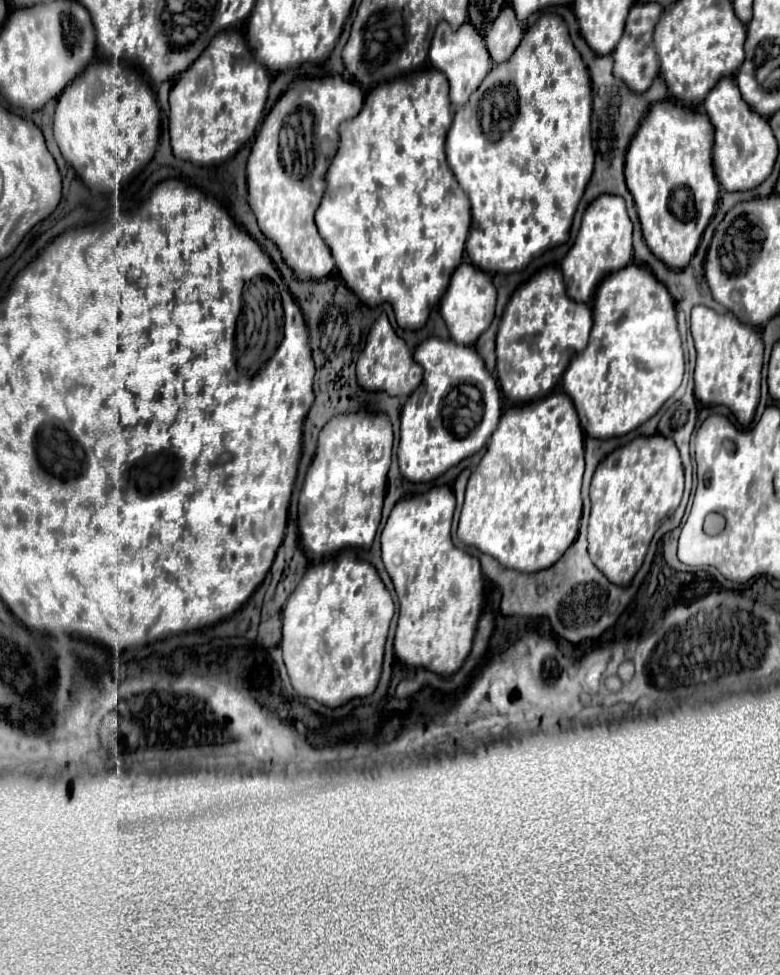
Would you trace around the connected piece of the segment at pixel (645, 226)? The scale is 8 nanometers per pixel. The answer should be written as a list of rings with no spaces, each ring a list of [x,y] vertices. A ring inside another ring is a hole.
[[[663,101],[649,111],[629,145],[625,179],[635,199],[643,239],[669,269],[683,269],[697,251],[701,235],[715,215],[719,183],[713,171],[713,127],[707,115]]]

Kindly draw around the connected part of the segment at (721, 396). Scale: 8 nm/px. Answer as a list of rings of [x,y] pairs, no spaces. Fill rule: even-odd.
[[[697,305],[691,313],[691,333],[697,349],[695,397],[705,405],[729,407],[743,427],[751,425],[759,403],[763,341],[757,329],[741,323],[733,313],[717,313]]]

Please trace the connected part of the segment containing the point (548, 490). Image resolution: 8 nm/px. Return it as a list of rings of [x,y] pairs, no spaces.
[[[553,393],[545,399],[523,407],[507,409],[493,433],[487,453],[469,477],[465,503],[459,519],[457,537],[495,557],[503,567],[521,573],[537,573],[549,569],[573,545],[581,521],[581,483],[585,471],[583,459],[585,435],[579,425],[573,401],[565,393]]]

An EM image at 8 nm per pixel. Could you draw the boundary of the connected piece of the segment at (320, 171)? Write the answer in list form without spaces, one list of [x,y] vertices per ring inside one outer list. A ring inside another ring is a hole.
[[[341,77],[295,81],[273,105],[251,147],[251,157],[247,161],[247,205],[261,233],[273,239],[297,281],[321,281],[335,269],[333,255],[321,239],[313,215],[325,193],[325,173],[339,147],[339,125],[353,119],[361,107],[361,89]],[[289,127],[293,127],[293,137],[297,137],[297,141],[311,143],[311,153],[315,155],[313,171],[285,171],[281,161],[281,131]]]

